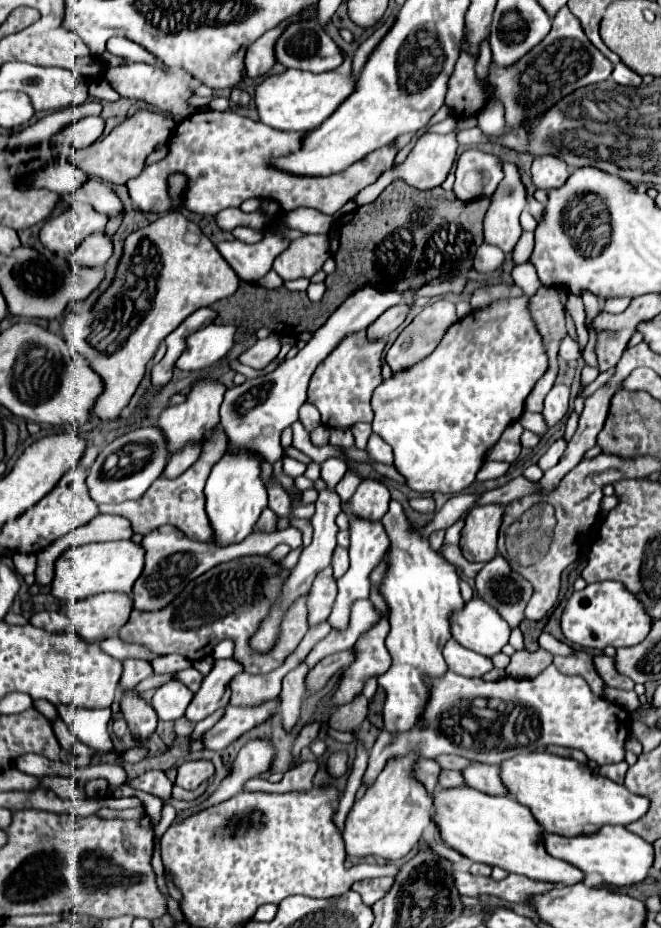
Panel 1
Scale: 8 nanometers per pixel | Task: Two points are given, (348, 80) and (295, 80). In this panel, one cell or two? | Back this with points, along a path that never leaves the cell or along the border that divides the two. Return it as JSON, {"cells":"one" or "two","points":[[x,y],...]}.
{"cells":"one","points":[[320,82]]}

